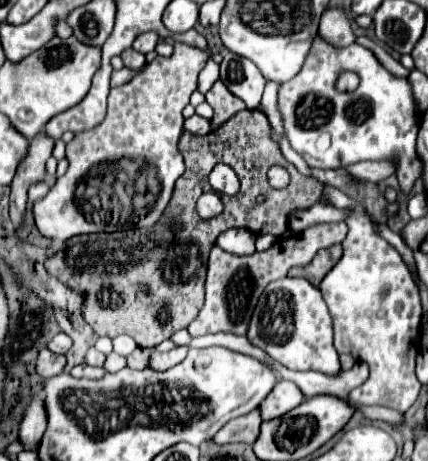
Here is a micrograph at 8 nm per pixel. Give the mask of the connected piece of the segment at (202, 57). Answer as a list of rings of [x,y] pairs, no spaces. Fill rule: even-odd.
[[[176,42],[174,54],[170,58],[156,56],[128,84],[110,90],[108,114],[104,122],[100,122],[92,130],[78,132],[76,138],[72,138],[66,144],[66,160],[70,162],[66,174],[58,178],[56,184],[50,188],[50,192],[34,204],[34,220],[42,236],[68,240],[76,234],[150,228],[160,220],[172,196],[174,182],[184,172],[184,160],[182,160],[182,154],[178,152],[178,138],[184,126],[182,110],[190,102],[190,94],[196,90],[196,78],[200,70],[204,68],[206,60],[208,56],[202,50]]]

